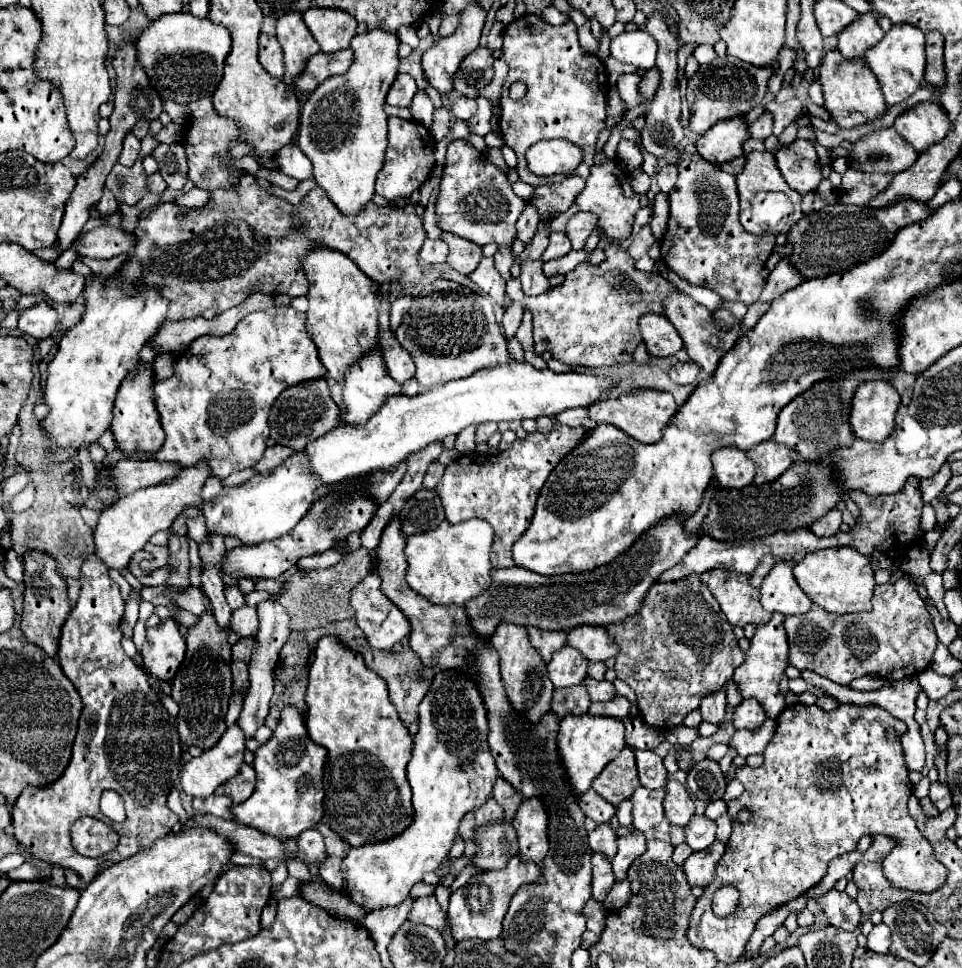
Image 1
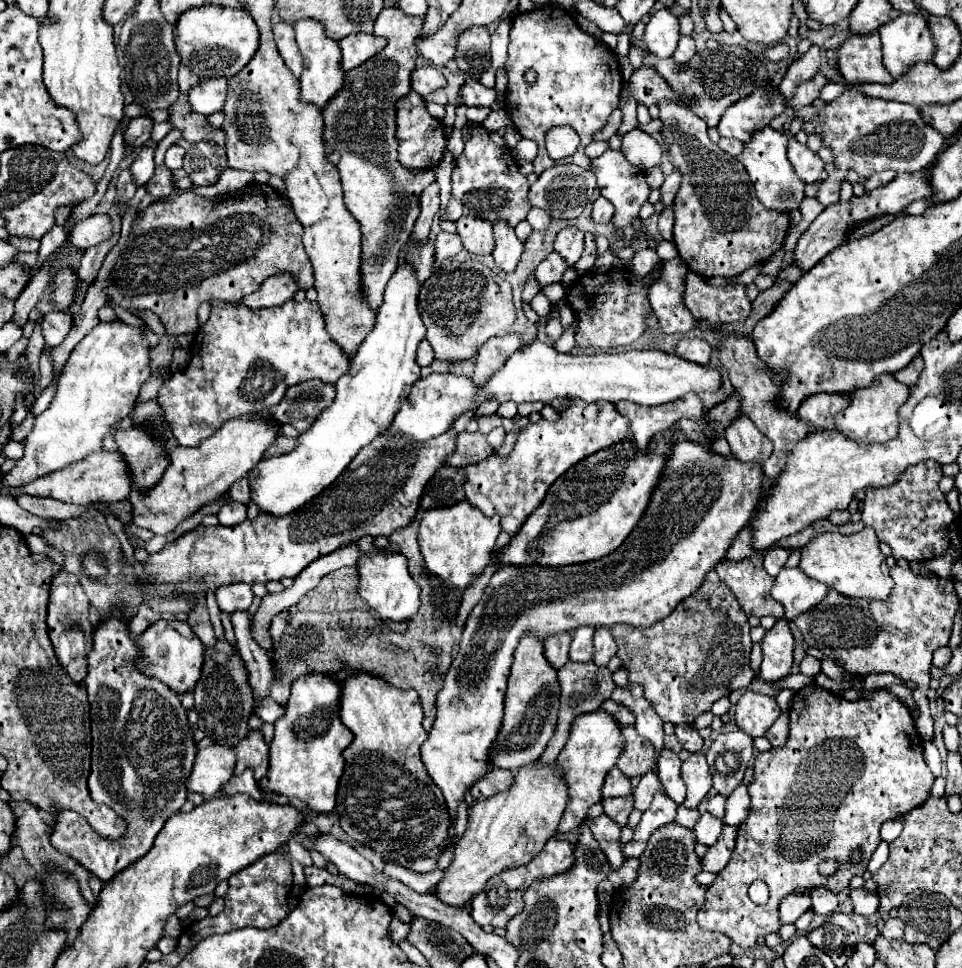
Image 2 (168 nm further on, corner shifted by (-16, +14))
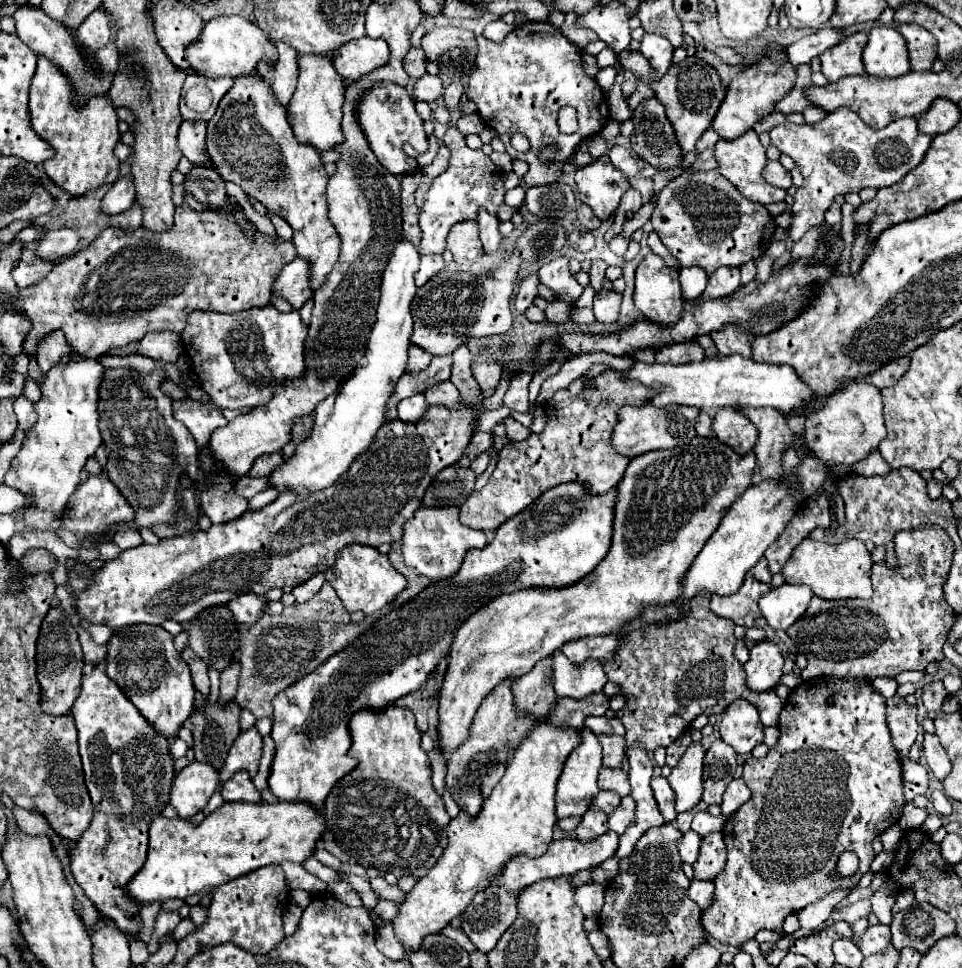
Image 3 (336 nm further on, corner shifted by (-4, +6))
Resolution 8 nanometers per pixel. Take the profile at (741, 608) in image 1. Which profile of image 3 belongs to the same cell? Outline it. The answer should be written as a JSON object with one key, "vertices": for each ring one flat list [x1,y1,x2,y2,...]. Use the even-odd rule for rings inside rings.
{"vertices":[[750,572,744,578,744,584,740,586,740,590,732,596,718,596,712,594,710,598,710,608,714,614,732,620,738,626,744,628,752,628,752,626,760,626,766,628,768,622,766,618,760,614,758,608,758,600,764,592,768,592,770,586,758,582]]}

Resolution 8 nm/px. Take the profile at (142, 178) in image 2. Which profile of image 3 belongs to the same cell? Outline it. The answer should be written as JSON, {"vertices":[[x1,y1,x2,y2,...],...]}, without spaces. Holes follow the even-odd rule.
{"vertices":[[122,176,106,192,102,200,102,210,108,214,120,214,132,206,134,198,136,198,136,186,132,182,132,176]]}

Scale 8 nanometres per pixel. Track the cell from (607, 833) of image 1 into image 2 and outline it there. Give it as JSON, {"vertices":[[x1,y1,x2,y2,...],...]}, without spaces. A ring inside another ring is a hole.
{"vertices":[[630,794,630,796,624,796,624,798,604,798,602,806,604,806,604,812,612,820,616,820,620,826,624,826,626,820,628,820,630,810,634,806,634,796]]}

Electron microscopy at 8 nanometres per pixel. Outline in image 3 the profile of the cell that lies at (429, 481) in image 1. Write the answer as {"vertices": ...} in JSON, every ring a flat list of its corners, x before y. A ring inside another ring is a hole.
{"vertices":[[474,432,472,438,470,438,470,442,468,442,468,446,466,446,466,450,464,450,464,456,458,460,458,466,460,466,460,468,468,468,470,462,472,462,480,452,488,450,490,442,492,442,492,436,490,436,488,432]]}

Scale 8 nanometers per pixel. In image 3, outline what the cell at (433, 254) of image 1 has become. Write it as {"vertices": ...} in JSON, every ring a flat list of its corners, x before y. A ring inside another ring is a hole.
{"vertices":[[430,254,430,256,420,256,420,268,416,272,416,286,424,286,434,274,438,274,444,268,444,258,438,254]]}

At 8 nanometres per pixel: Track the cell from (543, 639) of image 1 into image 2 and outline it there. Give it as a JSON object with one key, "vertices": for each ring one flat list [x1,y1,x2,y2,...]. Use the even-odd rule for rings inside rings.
{"vertices":[[558,634,558,636,550,636,544,642,544,656,548,658,548,664,552,664,552,668,560,670,566,662,568,662,568,648,570,648,570,634]]}

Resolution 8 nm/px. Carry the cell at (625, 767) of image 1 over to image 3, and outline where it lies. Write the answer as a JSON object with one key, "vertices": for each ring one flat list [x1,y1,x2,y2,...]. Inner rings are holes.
{"vertices":[[598,736,602,744,602,762,606,768,622,768,626,756,626,740,622,736]]}

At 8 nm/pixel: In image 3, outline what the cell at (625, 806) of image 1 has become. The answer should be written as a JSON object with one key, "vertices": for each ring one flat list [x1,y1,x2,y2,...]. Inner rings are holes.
{"vertices":[[606,832,600,838,588,842,588,844,580,844,578,840,552,840,552,844,548,846,548,852,544,856,540,856,540,860,512,860,512,864,508,864,508,872,504,872,504,876,498,878,496,884,492,884,492,888,486,888,484,892,476,894,472,904,464,910,462,914,462,930,466,932,466,936,472,940,472,944,480,950,480,952,490,952,498,938,504,934,504,930,516,920,516,902,520,892,538,882,538,880,546,880,546,878,558,878,558,876,574,876,580,870,586,870,594,864,600,864,604,860,608,860,610,856,614,856,618,848,618,834,616,832]]}

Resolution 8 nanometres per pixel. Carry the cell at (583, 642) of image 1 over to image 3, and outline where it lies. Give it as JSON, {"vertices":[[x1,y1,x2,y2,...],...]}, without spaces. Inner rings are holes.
{"vertices":[[560,651,554,652,554,690,558,696,584,698,592,692,600,692,606,684,602,666,596,660,582,664,571,663]]}

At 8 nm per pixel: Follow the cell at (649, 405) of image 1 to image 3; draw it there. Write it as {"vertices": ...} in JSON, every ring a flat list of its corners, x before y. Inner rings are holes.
{"vertices":[[652,404,644,406,622,406,618,410,618,424,612,434,612,446,626,458,636,458,644,452,652,450,668,450,676,446,686,446,696,438,696,418,700,410,688,406,670,406,670,414,662,408,654,408]]}

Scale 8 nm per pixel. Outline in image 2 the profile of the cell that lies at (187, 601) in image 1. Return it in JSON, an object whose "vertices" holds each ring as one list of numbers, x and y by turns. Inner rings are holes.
{"vertices":[[228,584,216,590,216,600,220,610,232,614,234,610,248,610,252,604,254,592,250,584]]}

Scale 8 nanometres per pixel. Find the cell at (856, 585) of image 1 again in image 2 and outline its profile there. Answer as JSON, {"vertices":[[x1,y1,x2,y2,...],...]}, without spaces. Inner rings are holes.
{"vertices":[[864,528,852,536,824,532,814,536,804,548,798,568,818,582,834,588,836,592,852,598,868,598,868,600,886,600,892,592,892,578,888,574,886,556,878,548,878,538,872,528]]}

